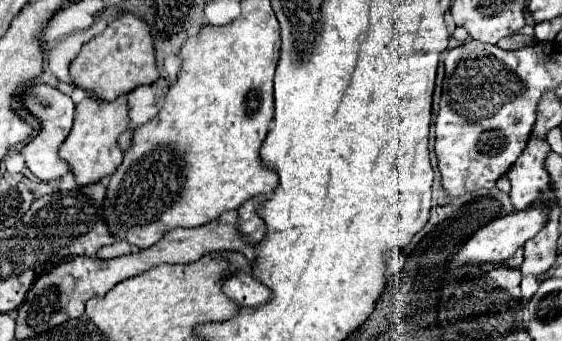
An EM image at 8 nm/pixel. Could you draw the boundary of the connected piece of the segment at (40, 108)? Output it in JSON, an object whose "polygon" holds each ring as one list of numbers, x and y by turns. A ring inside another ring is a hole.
{"polygon":[[29,81,19,97,23,99,21,101,23,109,29,111,41,125,39,133,21,149,29,171,41,181,61,179,65,173,69,173,69,165,65,165,65,161,61,161,57,151,71,131,71,123,73,123,73,115,75,115,75,103,71,101,69,95,61,93,59,89,49,87,49,85,41,85,41,83,35,83,35,81]]}

